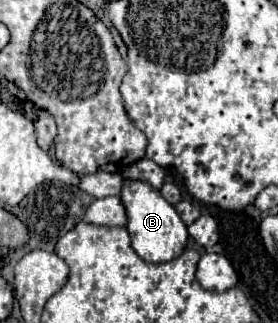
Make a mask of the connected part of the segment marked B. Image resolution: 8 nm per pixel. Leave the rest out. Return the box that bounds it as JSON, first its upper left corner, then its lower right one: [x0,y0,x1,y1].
[122,181,188,263]

